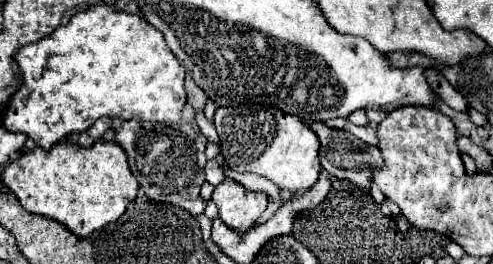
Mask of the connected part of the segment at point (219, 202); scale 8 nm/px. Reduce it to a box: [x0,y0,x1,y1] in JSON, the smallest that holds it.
[212,180,268,234]

